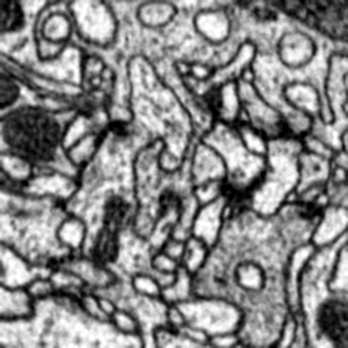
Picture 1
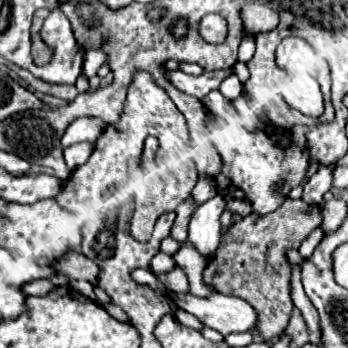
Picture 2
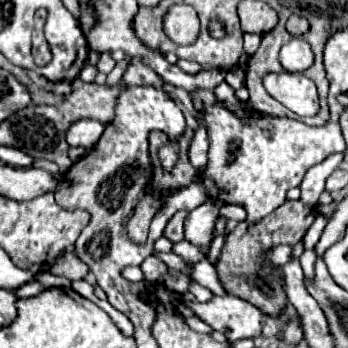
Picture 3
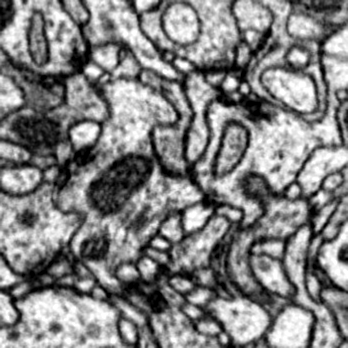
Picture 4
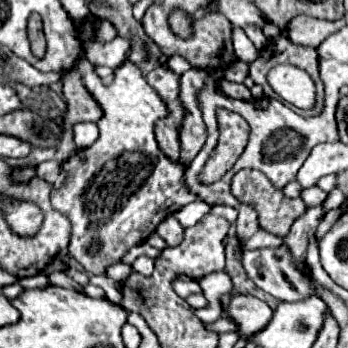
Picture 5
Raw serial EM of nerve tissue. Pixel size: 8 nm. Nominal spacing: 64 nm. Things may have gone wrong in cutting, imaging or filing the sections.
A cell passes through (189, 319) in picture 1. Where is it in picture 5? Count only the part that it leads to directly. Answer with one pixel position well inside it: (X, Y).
(251, 315)

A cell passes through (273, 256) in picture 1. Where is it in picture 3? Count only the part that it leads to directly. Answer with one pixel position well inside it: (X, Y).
(240, 269)

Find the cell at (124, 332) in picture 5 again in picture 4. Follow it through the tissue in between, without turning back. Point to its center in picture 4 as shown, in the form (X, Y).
(129, 332)

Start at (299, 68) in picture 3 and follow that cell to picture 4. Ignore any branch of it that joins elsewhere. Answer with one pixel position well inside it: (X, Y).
(298, 58)

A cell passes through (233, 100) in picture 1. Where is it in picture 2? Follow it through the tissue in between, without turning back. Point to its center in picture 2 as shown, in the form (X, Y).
(231, 90)

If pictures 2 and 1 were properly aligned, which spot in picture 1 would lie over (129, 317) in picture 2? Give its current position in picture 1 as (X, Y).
(126, 319)

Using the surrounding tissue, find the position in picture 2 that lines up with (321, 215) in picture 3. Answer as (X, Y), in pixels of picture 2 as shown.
(324, 213)

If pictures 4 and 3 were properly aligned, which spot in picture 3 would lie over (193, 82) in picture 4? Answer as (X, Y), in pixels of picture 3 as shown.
(193, 82)

